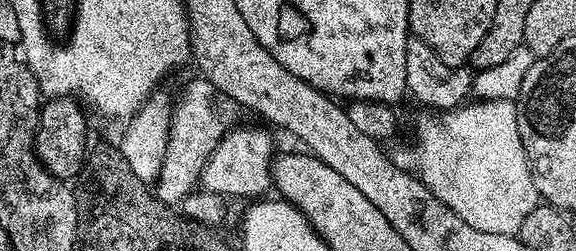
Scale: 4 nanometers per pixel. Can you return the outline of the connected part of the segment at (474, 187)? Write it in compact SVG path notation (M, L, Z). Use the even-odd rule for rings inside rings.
M511 99L468 101L443 113L426 113L416 123L416 144L408 155L407 166L428 187L433 198L444 203L462 221L486 233L516 235L522 229L526 213L541 202L536 192L532 164L522 145L518 129L518 107Z

